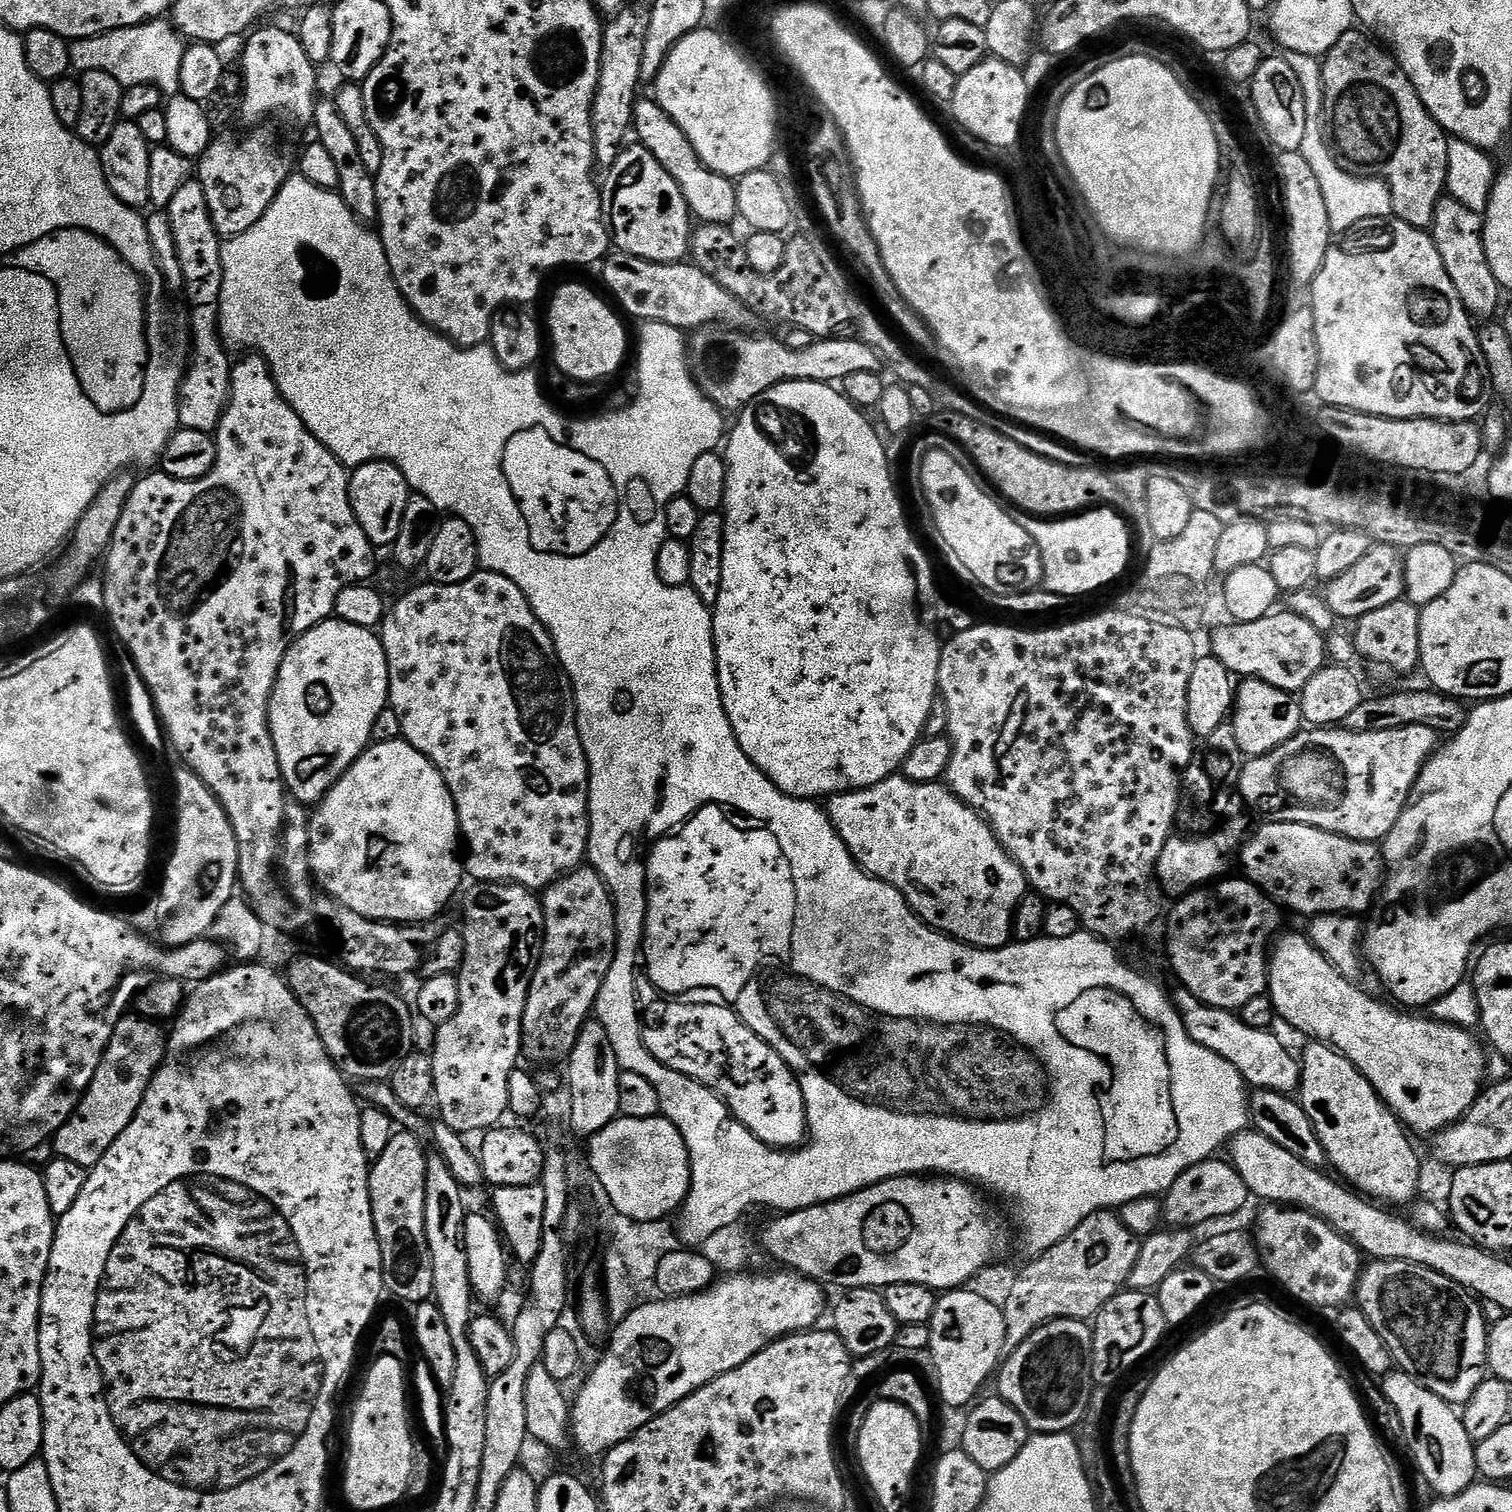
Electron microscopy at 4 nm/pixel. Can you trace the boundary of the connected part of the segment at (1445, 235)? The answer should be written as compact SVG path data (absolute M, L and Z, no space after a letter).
M1449 194L1445 195L1434 210L1430 235L1434 246L1438 246L1438 254L1442 254L1442 266L1446 274L1450 274L1450 282L1454 282L1454 290L1458 290L1458 298L1463 302L1469 317L1476 322L1491 321L1495 317L1492 315L1496 307L1497 312L1501 307L1502 289L1486 258L1482 216Z

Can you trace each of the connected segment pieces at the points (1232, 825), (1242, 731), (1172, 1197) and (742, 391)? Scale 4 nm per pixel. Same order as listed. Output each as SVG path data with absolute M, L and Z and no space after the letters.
M1232 820L1225 828L1220 828L1209 836L1196 836L1193 840L1186 840L1180 834L1173 835L1172 839L1166 842L1154 869L1154 876L1161 893L1168 898L1188 896L1191 892L1227 877L1228 863L1231 860L1233 863L1249 832L1250 827L1248 828L1246 821Z
M1241 679L1236 690L1234 711L1230 716L1230 727L1233 734L1236 735L1238 746L1243 750L1245 757L1251 758L1253 756L1261 756L1267 752L1273 752L1275 748L1282 746L1289 738L1301 731L1302 717L1299 699L1293 693L1278 690L1261 680Z
M1209 1158L1201 1164L1190 1166L1163 1193L1165 1225L1176 1230L1196 1230L1199 1224L1208 1224L1219 1216L1232 1216L1240 1212L1250 1201L1246 1182L1236 1173L1231 1163L1220 1161L1220 1158Z
M709 326L693 331L688 346L688 362L692 377L711 404L728 414L736 414L766 390L787 380L813 380L835 385L850 374L880 372L881 353L859 338L817 339L806 350L790 350L779 339L748 336L747 331L723 326Z

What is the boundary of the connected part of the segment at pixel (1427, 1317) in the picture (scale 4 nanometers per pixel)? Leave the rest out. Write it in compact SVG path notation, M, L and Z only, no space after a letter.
M1372 1260L1361 1271L1360 1283L1356 1286L1355 1303L1366 1314L1370 1326L1378 1330L1382 1342L1390 1350L1399 1371L1405 1372L1434 1394L1453 1406L1470 1402L1474 1390L1486 1378L1488 1372L1488 1329L1484 1320L1481 1301L1472 1293L1458 1286L1450 1278L1410 1262Z

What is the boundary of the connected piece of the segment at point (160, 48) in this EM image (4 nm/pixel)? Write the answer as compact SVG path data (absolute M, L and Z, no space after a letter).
M167 19L152 20L136 27L73 40L70 46L72 66L77 73L102 70L103 73L118 79L119 84L125 88L154 85L166 96L177 95L180 92L182 58L185 56L186 42Z

